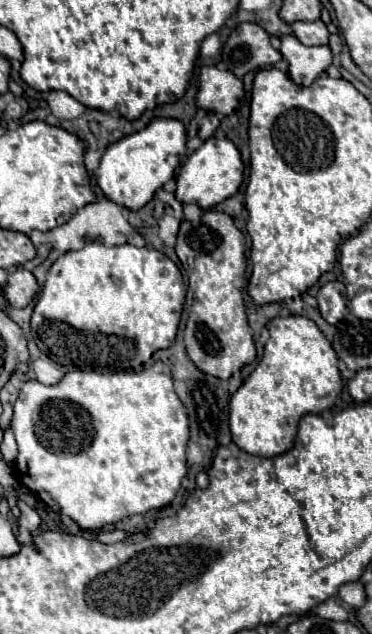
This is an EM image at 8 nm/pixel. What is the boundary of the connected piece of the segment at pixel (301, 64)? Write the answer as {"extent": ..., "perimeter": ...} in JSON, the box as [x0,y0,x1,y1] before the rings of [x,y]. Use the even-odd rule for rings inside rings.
{"extent":[279,35,333,85],"perimeter":[[[295,35],[281,37],[279,51],[289,63],[289,75],[297,85],[311,85],[333,63],[329,45],[307,47]]]}

